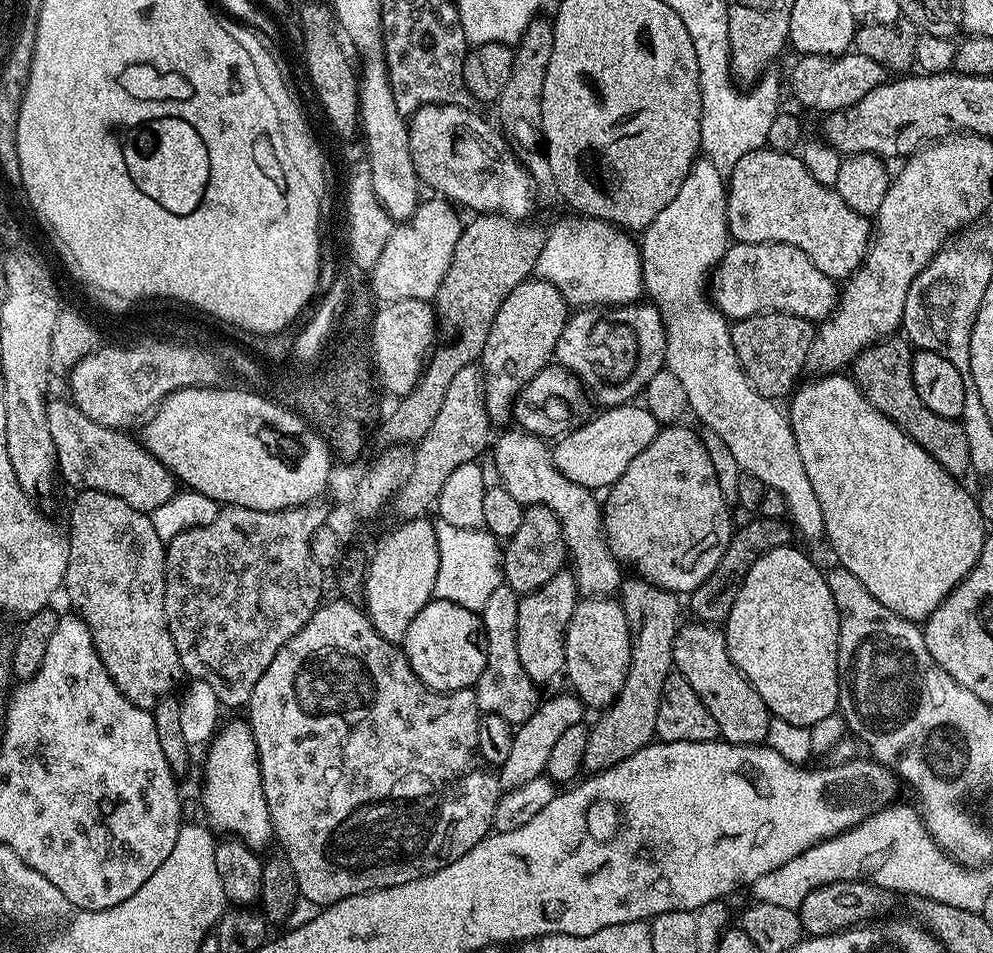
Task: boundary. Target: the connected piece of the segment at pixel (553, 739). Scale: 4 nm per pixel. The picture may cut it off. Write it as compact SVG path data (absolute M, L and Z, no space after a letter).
M574 694L567 695L552 696L549 700L547 697L537 705L536 713L525 724L519 725L513 731L514 743L510 746L510 754L506 758L506 762L502 762L498 766L498 779L501 789L511 790L522 787L531 779L536 779L539 775L545 774L550 762L550 750L554 750L558 738L562 738L562 730L566 730L566 726L581 723L585 719L586 709L580 703L580 699Z

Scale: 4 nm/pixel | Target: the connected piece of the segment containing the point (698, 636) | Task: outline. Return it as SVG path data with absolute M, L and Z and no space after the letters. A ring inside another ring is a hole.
M688 624L677 631L672 642L672 662L675 671L694 686L694 694L702 698L702 706L710 710L716 730L721 740L729 744L759 745L768 736L768 707L758 698L758 690L740 673L738 666L728 653L723 631L708 624Z

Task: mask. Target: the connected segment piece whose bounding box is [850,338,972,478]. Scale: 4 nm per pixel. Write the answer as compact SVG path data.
M884 338L864 349L851 365L851 379L856 381L856 387L870 402L870 406L894 421L911 440L918 442L918 446L922 446L922 450L926 450L926 454L930 454L930 458L934 458L942 470L954 477L964 478L964 475L969 475L972 463L970 442L966 440L963 423L956 418L934 414L934 410L930 410L930 406L918 398L912 377L913 349L908 349L910 344L907 339L896 339Z

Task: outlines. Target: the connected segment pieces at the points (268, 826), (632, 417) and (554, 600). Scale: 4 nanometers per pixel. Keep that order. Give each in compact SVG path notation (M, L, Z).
M243 719L219 729L207 745L208 757L204 760L204 793L200 800L208 815L209 829L229 832L249 848L261 850L273 839L272 819L266 806L264 787L260 781L260 759L256 756L256 743L252 729Z
M636 402L617 404L617 408L608 408L601 416L593 415L581 428L573 427L555 441L556 449L550 456L551 463L580 487L589 490L611 488L618 478L622 478L626 466L630 466L630 462L634 462L634 458L638 458L650 442L654 442L658 431L654 414Z
M561 568L556 572L554 578L548 580L543 587L537 589L533 594L521 597L516 641L518 642L519 660L533 683L542 684L563 671L565 662L564 632L576 609L579 596L575 573Z

